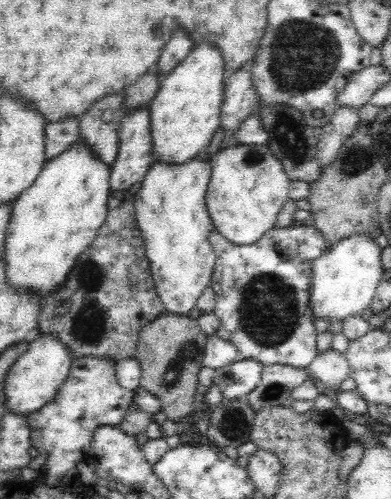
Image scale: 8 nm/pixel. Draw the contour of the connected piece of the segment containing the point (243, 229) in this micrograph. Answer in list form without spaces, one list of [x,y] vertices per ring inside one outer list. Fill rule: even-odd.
[[[266,144],[221,148],[209,159],[212,173],[207,187],[206,205],[213,229],[218,230],[228,241],[238,245],[248,245],[260,239],[265,231],[274,228],[276,215],[284,201],[289,199],[291,179],[286,175],[282,162],[270,151]]]

